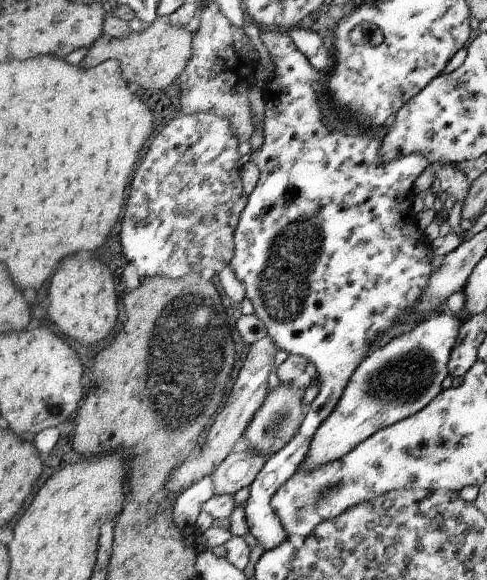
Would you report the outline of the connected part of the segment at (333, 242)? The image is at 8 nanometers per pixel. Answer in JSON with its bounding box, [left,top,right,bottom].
[229,29,433,551]

